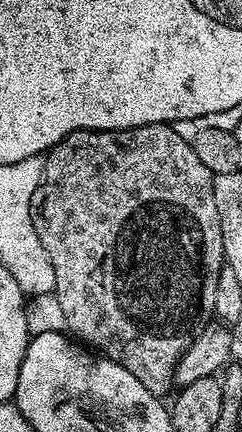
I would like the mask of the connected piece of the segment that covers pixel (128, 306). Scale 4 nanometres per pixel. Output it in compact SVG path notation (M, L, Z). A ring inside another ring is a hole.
M146 124L136 128L118 128L116 132L77 130L69 134L46 153L43 161L43 180L31 199L31 217L37 230L37 238L41 238L41 246L45 246L45 254L49 254L49 262L53 262L54 294L60 302L62 313L65 314L66 331L88 349L125 366L125 370L129 370L129 374L133 374L133 378L137 378L137 382L141 382L141 386L145 386L149 394L160 398L166 397L167 391L172 391L175 383L174 370L180 358L209 323L207 314L209 316L209 309L212 307L215 280L220 268L225 264L221 214L217 214L214 185L215 176L209 166L203 165L201 158L197 158L194 143L181 138L171 124ZM203 240L211 240L211 248L206 248Z

